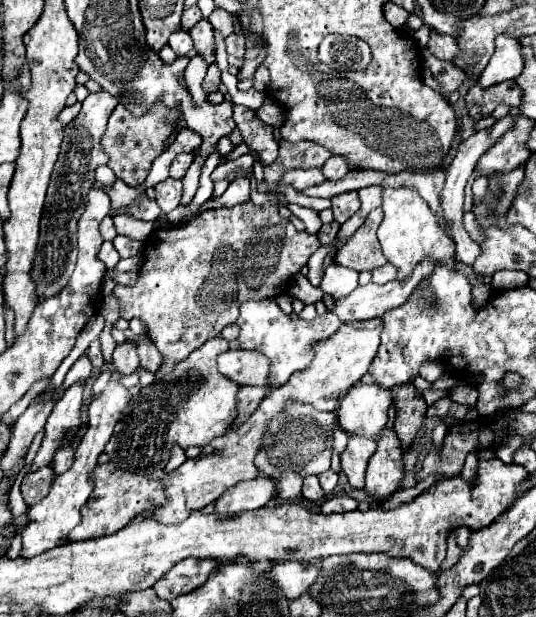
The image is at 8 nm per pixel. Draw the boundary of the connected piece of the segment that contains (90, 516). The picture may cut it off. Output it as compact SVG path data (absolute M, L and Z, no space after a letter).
M113 463L97 465L93 471L93 481L95 489L89 497L89 501L83 505L81 515L83 521L67 535L69 541L85 541L93 537L105 537L113 535L119 529L127 527L135 519L143 519L143 511L155 511L167 501L167 495L163 491L163 483L159 479L141 475L141 473L131 473L131 471L121 471Z

